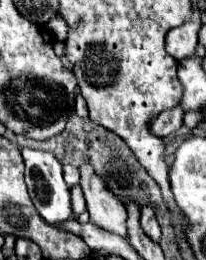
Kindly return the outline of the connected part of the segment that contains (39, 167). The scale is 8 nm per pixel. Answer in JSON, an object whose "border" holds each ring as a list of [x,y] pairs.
{"border":[[[23,149],[23,159],[25,159],[25,185],[39,215],[47,223],[63,223],[67,219],[73,219],[75,215],[71,207],[71,193],[69,185],[63,179],[63,169],[59,159],[53,153],[41,149]]]}

